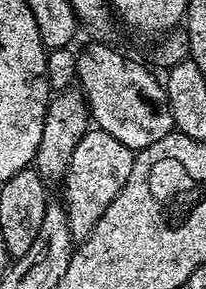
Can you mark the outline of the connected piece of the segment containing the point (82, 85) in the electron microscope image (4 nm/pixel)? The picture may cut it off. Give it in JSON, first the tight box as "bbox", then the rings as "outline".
{"bbox":[75,42,175,150],"outline":[[[91,42],[84,52],[77,55],[77,74],[75,75],[78,87],[87,99],[87,109],[91,112],[92,121],[105,134],[113,134],[117,142],[129,146],[133,150],[153,146],[153,142],[161,142],[161,138],[173,131],[175,123],[169,110],[167,89],[143,64],[130,60],[123,52],[110,48],[107,42]]]}

